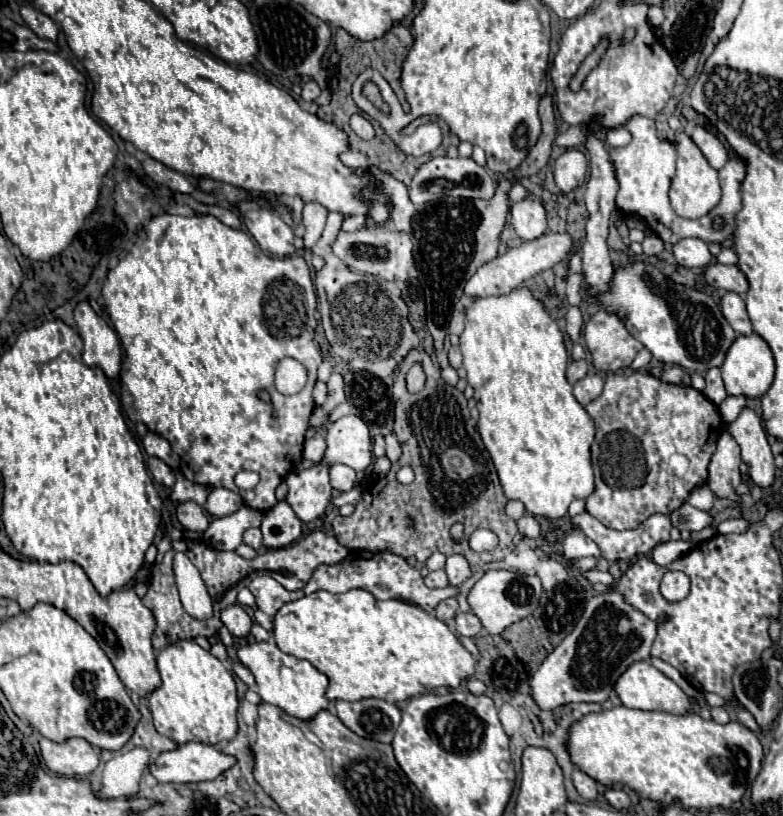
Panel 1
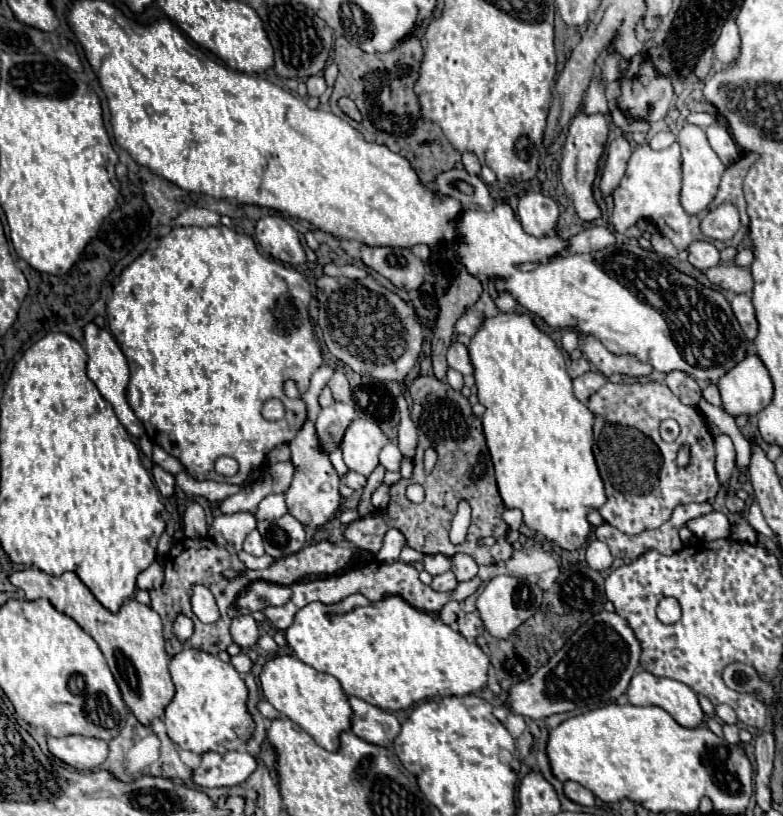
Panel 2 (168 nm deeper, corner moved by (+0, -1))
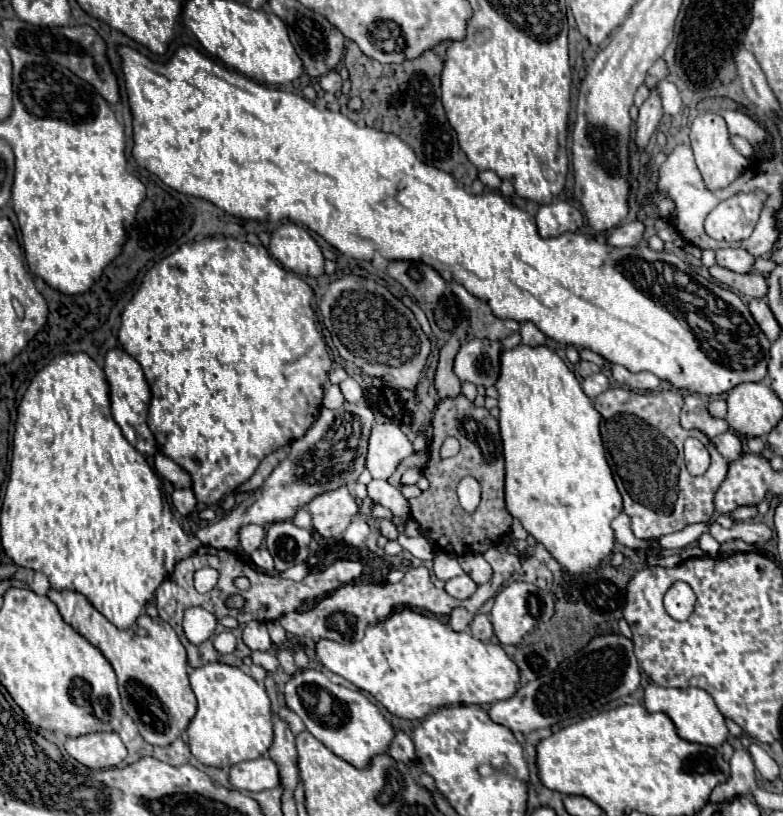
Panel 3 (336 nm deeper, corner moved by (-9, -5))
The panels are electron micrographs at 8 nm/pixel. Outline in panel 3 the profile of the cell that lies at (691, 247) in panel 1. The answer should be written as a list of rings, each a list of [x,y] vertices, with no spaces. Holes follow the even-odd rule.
[[[724,247],[724,249],[716,249],[716,263],[720,267],[726,267],[726,269],[736,271],[736,273],[750,273],[754,257],[742,249]]]

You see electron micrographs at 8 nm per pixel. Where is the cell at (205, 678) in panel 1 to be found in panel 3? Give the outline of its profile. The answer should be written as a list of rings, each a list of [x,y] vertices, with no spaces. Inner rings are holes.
[[[208,663],[190,673],[190,685],[198,699],[198,711],[186,735],[190,753],[210,767],[226,769],[232,763],[262,757],[272,745],[270,699],[244,669],[226,663]]]

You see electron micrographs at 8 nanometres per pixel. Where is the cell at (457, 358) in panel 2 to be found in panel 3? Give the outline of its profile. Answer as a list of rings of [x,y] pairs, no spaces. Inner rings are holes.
[[[470,339],[464,343],[454,361],[454,373],[460,381],[490,387],[498,379],[498,355],[502,347],[490,339]]]

